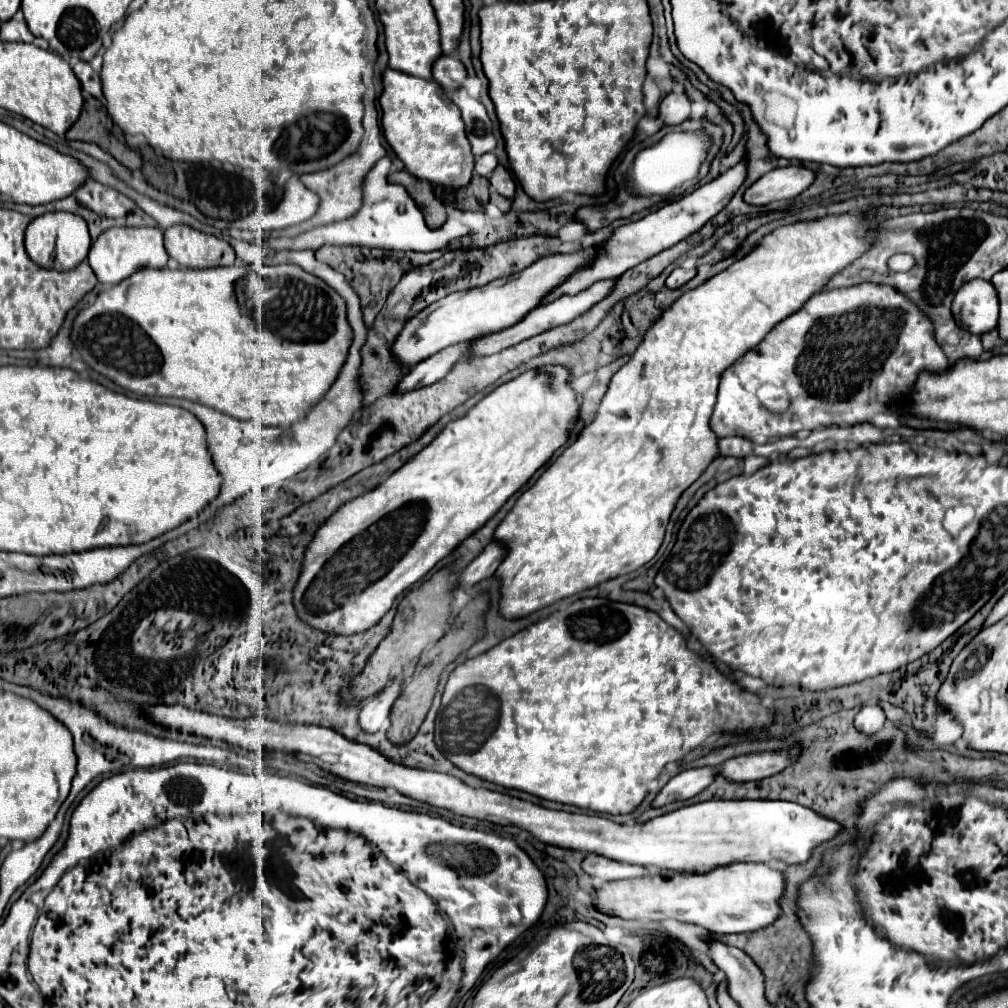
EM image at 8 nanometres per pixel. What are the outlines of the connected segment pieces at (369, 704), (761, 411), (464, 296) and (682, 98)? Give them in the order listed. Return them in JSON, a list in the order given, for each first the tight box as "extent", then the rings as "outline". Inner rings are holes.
[{"extent":[361,680,405,732],"outline":[[[393,680],[389,686],[385,686],[385,690],[381,690],[379,694],[367,698],[361,706],[361,728],[365,732],[379,732],[385,730],[389,726],[389,716],[391,716],[391,706],[397,700],[397,696],[401,694],[405,682]]]},{"extent":[711,282,949,444],"outline":[[[865,282],[865,284],[857,284],[857,286],[849,286],[849,288],[837,288],[837,290],[825,290],[825,292],[819,292],[815,294],[799,312],[791,314],[787,320],[779,322],[767,336],[765,336],[765,342],[761,346],[757,346],[755,350],[747,352],[745,358],[737,360],[731,368],[727,368],[721,376],[721,384],[719,384],[719,398],[717,398],[717,404],[715,404],[715,412],[713,412],[713,418],[711,418],[711,428],[715,430],[715,434],[719,438],[725,438],[725,436],[745,436],[745,438],[751,438],[755,444],[765,444],[772,438],[782,438],[787,436],[796,436],[798,438],[807,437],[811,431],[821,428],[821,426],[829,426],[829,424],[841,424],[842,425],[855,425],[862,423],[869,423],[879,428],[891,428],[896,429],[900,427],[900,421],[898,416],[891,411],[893,406],[901,406],[915,382],[917,382],[917,376],[921,372],[933,372],[933,374],[941,374],[945,370],[949,370],[949,362],[945,360],[945,354],[941,350],[941,346],[937,344],[937,340],[933,340],[933,324],[929,324],[929,320],[925,320],[925,316],[921,316],[921,312],[917,312],[917,308],[913,308],[913,304],[909,304],[909,300],[905,300],[905,296],[901,296],[895,288],[889,288],[887,284],[873,284],[873,282]],[[761,384],[775,384],[775,386],[783,386],[793,402],[791,402],[791,410],[789,412],[781,412],[781,414],[775,414],[775,412],[769,412],[763,408],[763,404],[759,402],[759,398],[755,396],[757,388]]]},{"extent":[391,248,595,370],"outline":[[[587,248],[587,250],[575,252],[575,254],[543,256],[541,260],[537,260],[529,268],[525,268],[523,272],[493,280],[479,288],[449,294],[449,296],[433,302],[431,306],[427,306],[423,312],[419,312],[415,318],[411,318],[405,324],[405,328],[401,330],[401,336],[397,336],[397,342],[393,342],[391,354],[393,354],[395,362],[399,364],[399,368],[407,370],[407,368],[419,364],[421,360],[427,360],[441,348],[509,328],[509,326],[517,324],[521,318],[525,318],[541,302],[543,296],[547,296],[553,288],[557,288],[557,284],[565,282],[575,270],[593,262],[593,258],[595,258],[595,248]]]},{"extent":[659,94,689,126],"outline":[[[667,94],[659,106],[659,118],[663,120],[665,126],[677,126],[687,120],[689,116],[689,98],[685,94]]]}]

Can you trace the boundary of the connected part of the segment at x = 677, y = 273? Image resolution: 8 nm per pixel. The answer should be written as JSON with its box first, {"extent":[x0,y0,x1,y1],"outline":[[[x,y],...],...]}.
{"extent":[667,268,697,288],"outline":[[[675,268],[675,270],[671,272],[671,276],[667,278],[667,284],[669,284],[669,288],[679,288],[679,286],[683,286],[685,282],[689,282],[695,274],[697,274],[697,270],[695,270],[695,268],[691,268],[691,270]]]}

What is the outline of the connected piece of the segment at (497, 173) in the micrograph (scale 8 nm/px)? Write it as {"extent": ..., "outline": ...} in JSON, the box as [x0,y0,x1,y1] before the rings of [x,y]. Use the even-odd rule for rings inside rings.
{"extent":[489,164,515,198],"outline":[[[501,164],[491,172],[489,182],[491,182],[493,190],[499,192],[501,196],[505,196],[505,198],[513,198],[513,194],[515,194],[515,182],[513,182],[513,176],[511,176]]]}

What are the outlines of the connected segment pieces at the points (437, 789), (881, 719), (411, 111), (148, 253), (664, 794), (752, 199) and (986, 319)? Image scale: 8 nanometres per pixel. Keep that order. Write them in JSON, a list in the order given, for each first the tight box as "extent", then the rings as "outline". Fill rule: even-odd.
[{"extent":[143,704,843,872],"outline":[[[159,704],[157,708],[143,708],[145,718],[153,724],[159,724],[169,730],[195,734],[203,738],[221,740],[257,754],[281,752],[293,754],[303,762],[313,762],[325,772],[331,772],[339,778],[369,784],[377,788],[395,788],[403,796],[447,808],[453,814],[471,816],[477,820],[489,820],[495,824],[511,824],[531,832],[545,844],[553,844],[569,850],[585,850],[601,856],[609,856],[617,862],[639,864],[639,866],[657,866],[673,872],[707,872],[715,866],[725,866],[731,862],[787,862],[787,864],[805,864],[813,850],[829,840],[833,840],[843,826],[835,820],[805,808],[793,802],[779,800],[707,800],[691,806],[677,808],[673,812],[661,814],[641,824],[617,824],[609,818],[589,816],[589,814],[569,814],[559,810],[547,810],[531,802],[513,798],[509,794],[491,792],[487,788],[471,788],[455,776],[409,768],[397,764],[375,748],[357,744],[355,740],[345,740],[339,732],[317,724],[299,724],[299,722],[281,722],[269,720],[265,714],[257,714],[245,720],[233,720],[227,716],[207,714],[185,706]]]},{"extent":[855,706,885,736],"outline":[[[863,706],[855,718],[855,728],[867,736],[877,734],[885,724],[885,714],[879,706]]]},{"extent":[379,68,475,188],"outline":[[[387,68],[383,74],[383,94],[379,98],[379,106],[383,112],[383,136],[397,158],[405,164],[405,170],[409,174],[431,184],[451,188],[469,184],[475,158],[465,136],[461,110],[447,98],[445,90],[435,80],[423,80]]]},{"extent":[87,228,169,286],"outline":[[[109,228],[91,244],[87,260],[97,280],[105,286],[113,286],[139,268],[165,268],[169,256],[163,248],[163,232],[159,228]]]},{"extent":[653,768,717,808],"outline":[[[715,768],[683,770],[663,786],[663,790],[653,800],[653,806],[661,808],[675,800],[689,800],[689,798],[697,796],[699,792],[703,792],[715,780],[715,776],[717,776]]]},{"extent":[743,166,815,206],"outline":[[[787,166],[763,174],[743,192],[743,200],[753,206],[765,206],[775,200],[787,200],[801,194],[815,180],[815,174],[803,166]]]},{"extent":[953,280,999,336],"outline":[[[971,280],[957,292],[953,312],[961,312],[957,320],[971,334],[979,336],[993,330],[999,320],[999,296],[995,286],[987,280]]]}]

